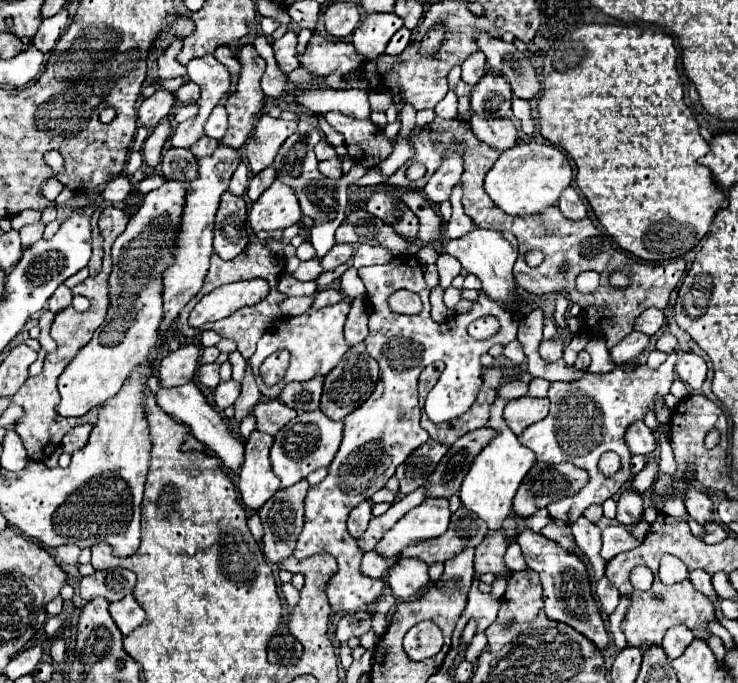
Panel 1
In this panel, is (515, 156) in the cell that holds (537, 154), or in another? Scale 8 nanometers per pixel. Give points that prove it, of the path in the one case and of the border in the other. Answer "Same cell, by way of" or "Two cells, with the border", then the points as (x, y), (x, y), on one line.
Same cell, by way of (525, 152)

